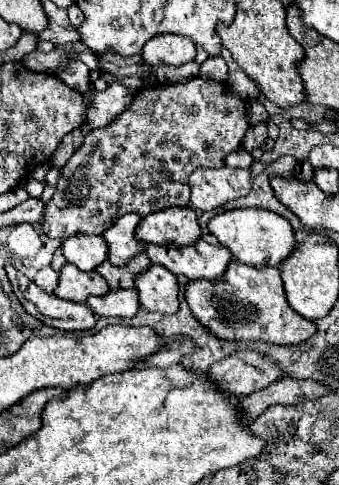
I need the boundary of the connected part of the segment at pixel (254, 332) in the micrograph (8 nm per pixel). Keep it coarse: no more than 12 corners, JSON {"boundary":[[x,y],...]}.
{"boundary":[[230,261],[186,301],[220,339],[298,345],[316,325],[280,269]]}

